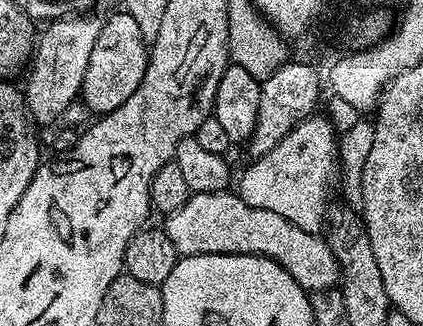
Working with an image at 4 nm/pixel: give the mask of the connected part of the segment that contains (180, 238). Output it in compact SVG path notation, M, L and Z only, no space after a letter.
M224 191L222 193L192 193L191 197L177 211L166 214L165 231L173 243L173 247L184 257L193 255L257 255L258 257L268 257L273 259L293 279L298 285L308 291L317 289L333 289L340 284L341 274L339 264L331 249L327 246L326 240L319 233L301 231L297 223L289 223L289 219L284 219L274 211L265 211L265 207L253 207L245 203L245 199L240 197L238 192Z

